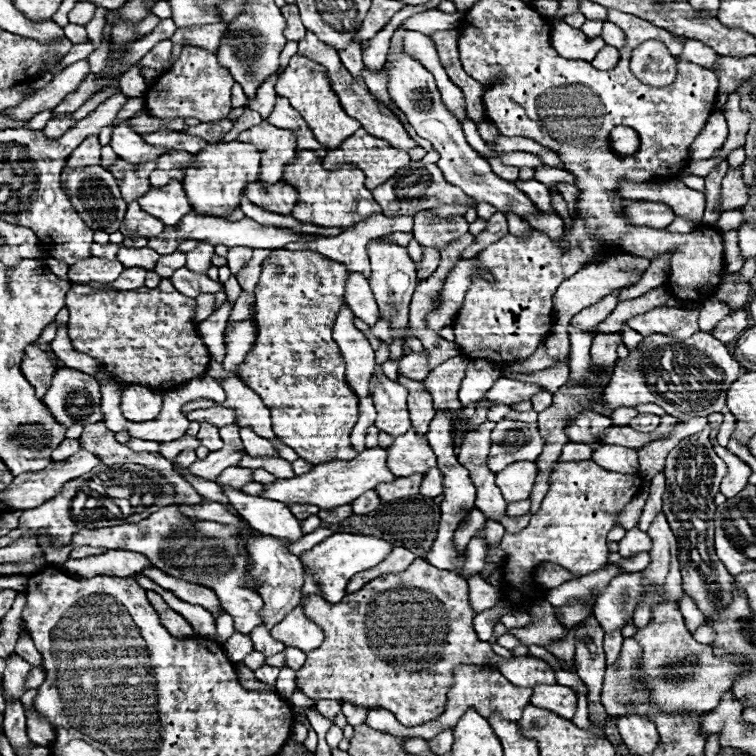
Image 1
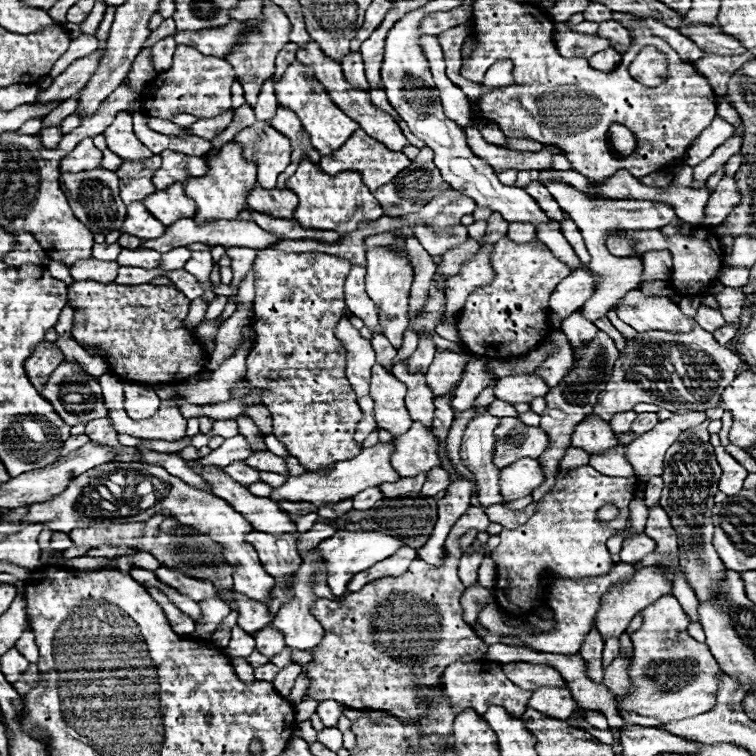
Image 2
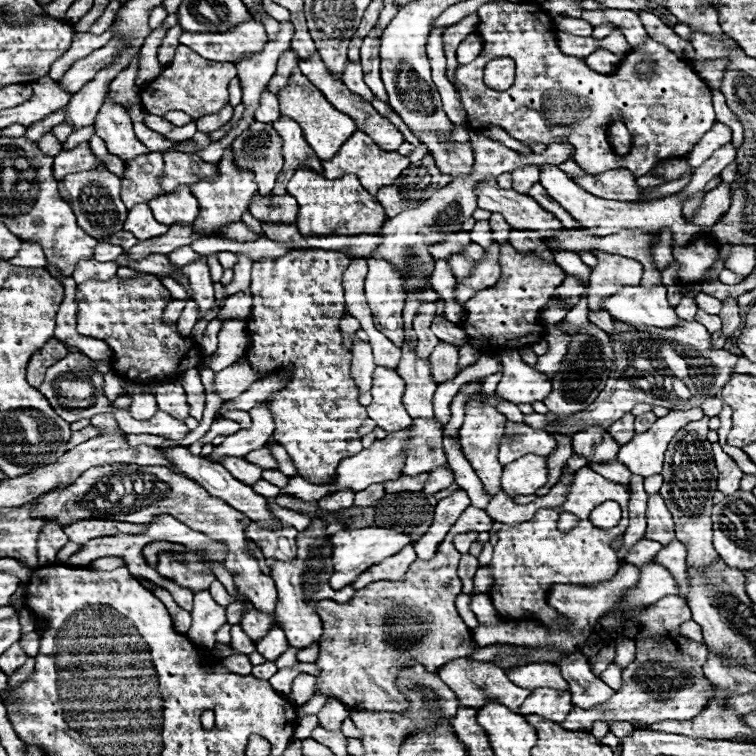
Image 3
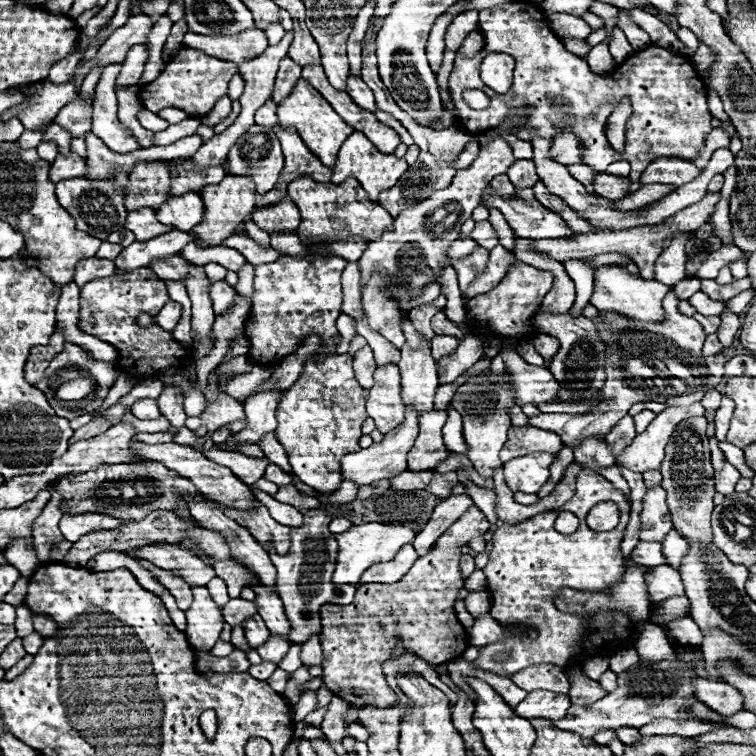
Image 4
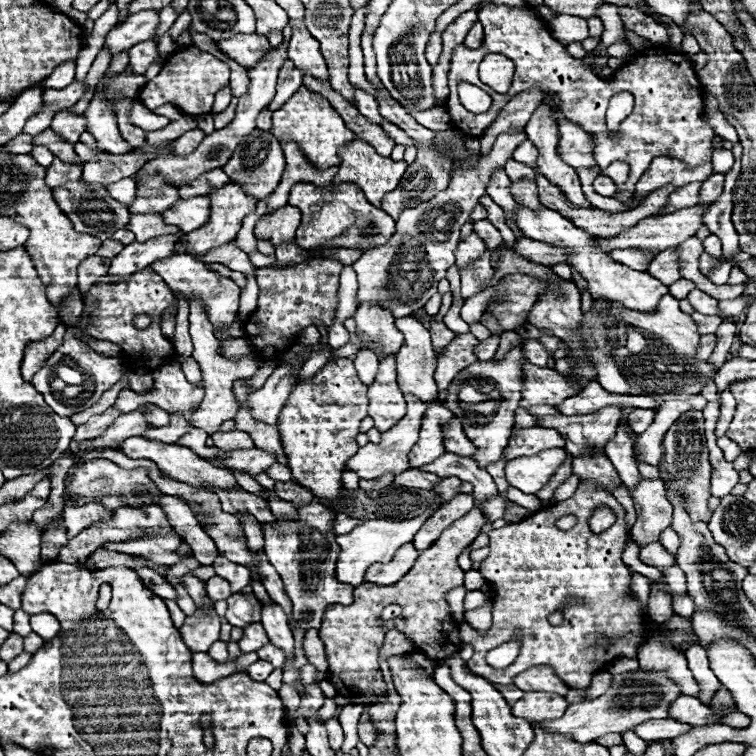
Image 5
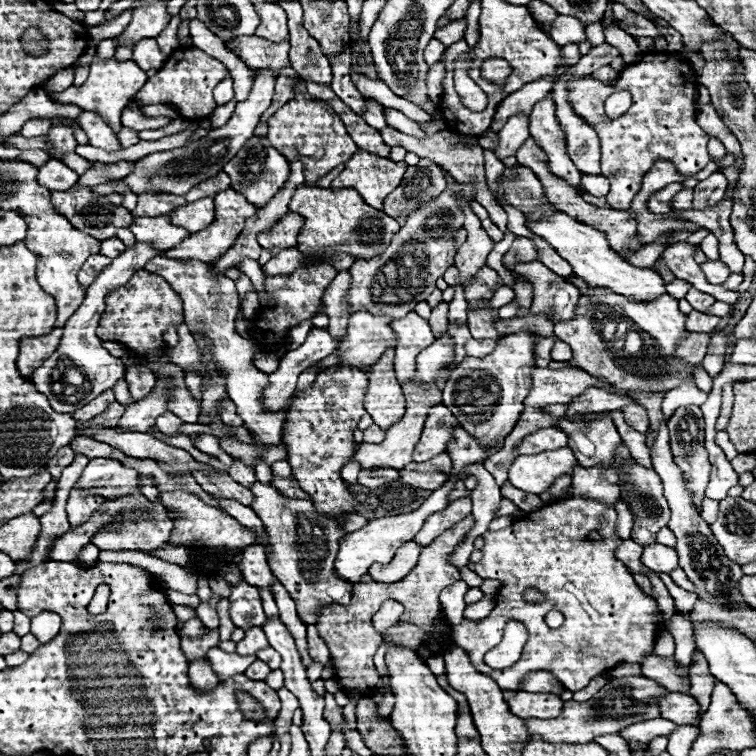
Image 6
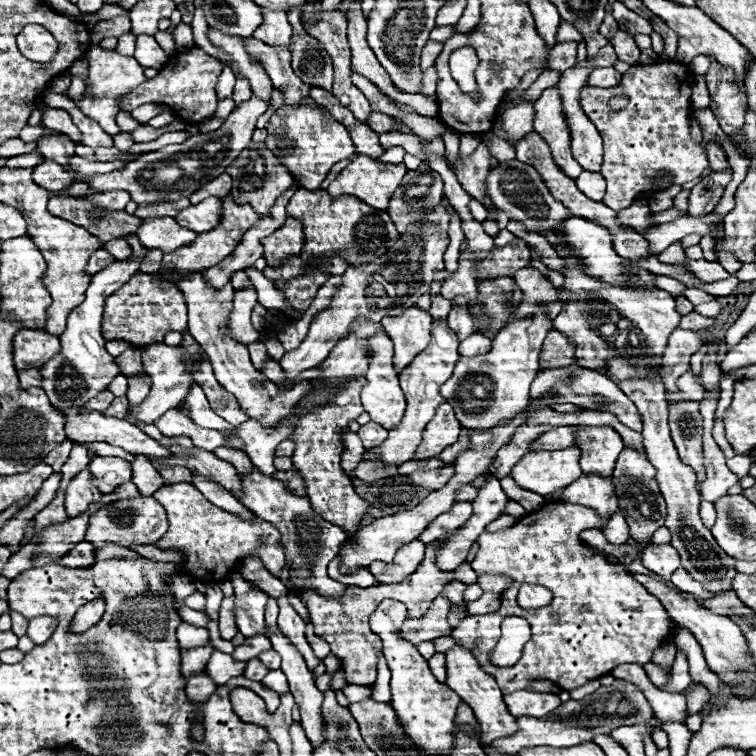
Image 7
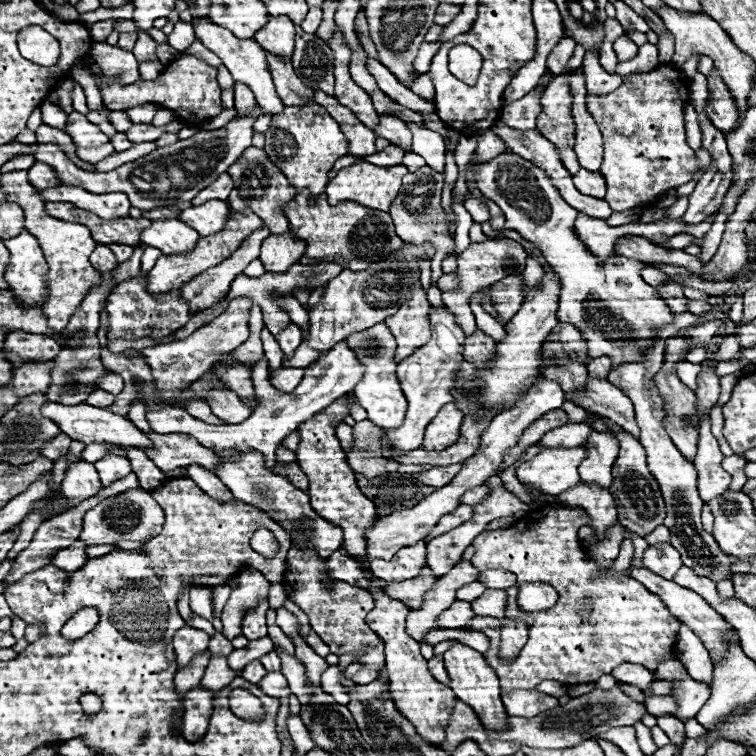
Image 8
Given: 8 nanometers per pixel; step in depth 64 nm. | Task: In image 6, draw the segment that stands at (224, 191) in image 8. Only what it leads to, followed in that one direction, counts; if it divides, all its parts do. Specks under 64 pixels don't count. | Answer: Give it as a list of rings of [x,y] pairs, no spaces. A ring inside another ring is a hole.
[[[220,172],[218,176],[198,184],[196,188],[192,188],[188,194],[186,194],[186,200],[188,202],[196,202],[200,198],[206,198],[206,196],[216,196],[218,192],[224,192],[230,188],[230,178],[226,172]]]

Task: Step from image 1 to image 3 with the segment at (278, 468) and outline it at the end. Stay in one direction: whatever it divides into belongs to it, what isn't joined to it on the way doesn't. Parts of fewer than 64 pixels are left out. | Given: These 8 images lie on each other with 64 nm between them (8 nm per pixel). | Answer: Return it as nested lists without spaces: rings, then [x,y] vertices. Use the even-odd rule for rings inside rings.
[[[266,446],[248,452],[246,460],[248,460],[248,462],[254,462],[254,464],[258,464],[258,466],[262,466],[264,470],[268,470],[268,468],[276,468],[276,460],[272,458],[272,454],[270,454],[270,450],[268,450]]]

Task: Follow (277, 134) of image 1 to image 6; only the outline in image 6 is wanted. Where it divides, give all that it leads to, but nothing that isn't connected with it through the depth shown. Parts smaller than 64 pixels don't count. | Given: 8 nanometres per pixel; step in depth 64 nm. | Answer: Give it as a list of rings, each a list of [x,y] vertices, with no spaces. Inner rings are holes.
[[[252,136],[244,144],[244,148],[224,166],[224,172],[228,172],[228,176],[232,178],[232,188],[236,188],[236,192],[240,192],[256,208],[264,208],[264,204],[268,204],[268,200],[272,200],[272,196],[286,184],[290,176],[290,166],[286,158],[270,146],[266,138]]]

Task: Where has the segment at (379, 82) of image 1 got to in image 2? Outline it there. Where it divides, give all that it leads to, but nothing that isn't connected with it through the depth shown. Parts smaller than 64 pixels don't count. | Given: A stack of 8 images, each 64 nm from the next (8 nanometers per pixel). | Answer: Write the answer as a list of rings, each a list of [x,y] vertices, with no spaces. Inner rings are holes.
[[[370,88],[370,96],[372,96],[372,104],[374,104],[376,108],[380,108],[380,110],[388,112],[390,116],[392,116],[392,112],[396,112],[396,110],[394,110],[394,108],[388,104],[384,90],[378,90],[378,88]]]

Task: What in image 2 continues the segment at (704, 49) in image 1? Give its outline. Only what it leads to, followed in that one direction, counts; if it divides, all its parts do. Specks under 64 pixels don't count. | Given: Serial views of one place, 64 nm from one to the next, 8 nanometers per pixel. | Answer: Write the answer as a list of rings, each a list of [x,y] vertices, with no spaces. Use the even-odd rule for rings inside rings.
[[[648,16],[644,18],[644,22],[652,30],[652,34],[660,36],[662,40],[668,40],[668,44],[680,54],[680,58],[684,62],[696,62],[696,60],[704,58],[704,52],[692,40],[688,40],[686,36],[682,36],[676,28],[668,28],[668,26],[660,24],[656,18],[648,18]]]

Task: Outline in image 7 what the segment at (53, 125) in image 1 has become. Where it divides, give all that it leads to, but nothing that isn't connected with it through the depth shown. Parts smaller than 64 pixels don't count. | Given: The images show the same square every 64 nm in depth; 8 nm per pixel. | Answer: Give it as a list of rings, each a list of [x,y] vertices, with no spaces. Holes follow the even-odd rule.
[[[22,154],[22,156],[14,156],[6,160],[6,168],[34,168],[36,164],[44,162],[44,158],[40,154]]]

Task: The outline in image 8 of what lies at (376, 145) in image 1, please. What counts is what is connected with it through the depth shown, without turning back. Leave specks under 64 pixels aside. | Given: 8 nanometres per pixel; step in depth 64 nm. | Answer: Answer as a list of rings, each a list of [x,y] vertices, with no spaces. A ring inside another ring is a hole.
[[[358,162],[348,168],[342,168],[326,186],[326,196],[332,206],[340,202],[358,202],[360,206],[388,212],[392,200],[400,192],[402,178],[408,174],[408,168],[404,164],[398,166],[374,166],[370,162]]]

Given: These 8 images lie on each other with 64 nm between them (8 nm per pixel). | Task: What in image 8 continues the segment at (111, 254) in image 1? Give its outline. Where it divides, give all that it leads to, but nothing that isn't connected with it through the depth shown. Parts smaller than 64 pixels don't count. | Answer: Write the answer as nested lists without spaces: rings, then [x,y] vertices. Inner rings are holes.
[[[110,244],[108,248],[112,248],[112,252],[116,254],[118,262],[130,260],[130,256],[132,256],[132,252],[134,252],[134,248],[132,248],[132,246],[126,246],[126,244]]]

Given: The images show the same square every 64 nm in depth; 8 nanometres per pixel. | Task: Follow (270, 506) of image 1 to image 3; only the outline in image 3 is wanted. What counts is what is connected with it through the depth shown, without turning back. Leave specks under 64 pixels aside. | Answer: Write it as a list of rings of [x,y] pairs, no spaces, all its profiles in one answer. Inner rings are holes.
[[[172,446],[172,448],[158,448],[158,452],[162,452],[184,476],[188,476],[190,480],[198,482],[210,496],[216,496],[218,500],[224,500],[226,504],[230,504],[232,508],[244,512],[250,520],[256,520],[258,524],[264,524],[264,526],[270,526],[270,528],[280,528],[284,524],[280,524],[268,510],[268,504],[266,504],[266,498],[264,496],[256,496],[256,492],[252,492],[250,486],[238,482],[236,478],[232,478],[232,474],[218,462],[210,462],[208,458],[204,456],[196,456],[192,454],[188,448],[184,446]]]

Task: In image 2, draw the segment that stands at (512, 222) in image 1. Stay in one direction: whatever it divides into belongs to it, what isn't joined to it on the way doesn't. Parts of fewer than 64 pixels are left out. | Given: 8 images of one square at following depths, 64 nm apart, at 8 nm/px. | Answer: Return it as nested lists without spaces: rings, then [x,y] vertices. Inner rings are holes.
[[[510,224],[510,230],[508,230],[508,238],[512,238],[514,242],[518,242],[518,244],[526,244],[526,242],[530,242],[532,238],[534,238],[534,232],[536,232],[536,228],[534,226],[530,226],[530,224]]]

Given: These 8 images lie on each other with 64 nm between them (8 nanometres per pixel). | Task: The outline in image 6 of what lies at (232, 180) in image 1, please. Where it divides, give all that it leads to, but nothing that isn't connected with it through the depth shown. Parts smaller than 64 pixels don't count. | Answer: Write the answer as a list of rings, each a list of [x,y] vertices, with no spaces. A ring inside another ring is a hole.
[[[232,188],[216,194],[214,196],[214,206],[216,206],[216,220],[214,220],[214,224],[210,224],[204,232],[196,232],[188,240],[182,240],[176,248],[164,252],[166,258],[200,260],[200,262],[206,262],[206,264],[214,264],[214,260],[218,260],[220,256],[224,256],[232,248],[232,244],[240,236],[240,230],[244,228],[246,218],[256,214],[256,208],[252,204],[248,204],[248,200],[244,200],[244,196],[240,196]]]

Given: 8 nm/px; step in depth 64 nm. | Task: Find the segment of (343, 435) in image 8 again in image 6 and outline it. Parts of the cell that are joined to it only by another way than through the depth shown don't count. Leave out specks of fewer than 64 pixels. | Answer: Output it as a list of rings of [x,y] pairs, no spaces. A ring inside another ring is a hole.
[[[354,456],[344,464],[342,468],[342,478],[348,482],[348,484],[356,484],[356,478],[358,478],[358,472],[360,472],[360,464],[354,460]]]

